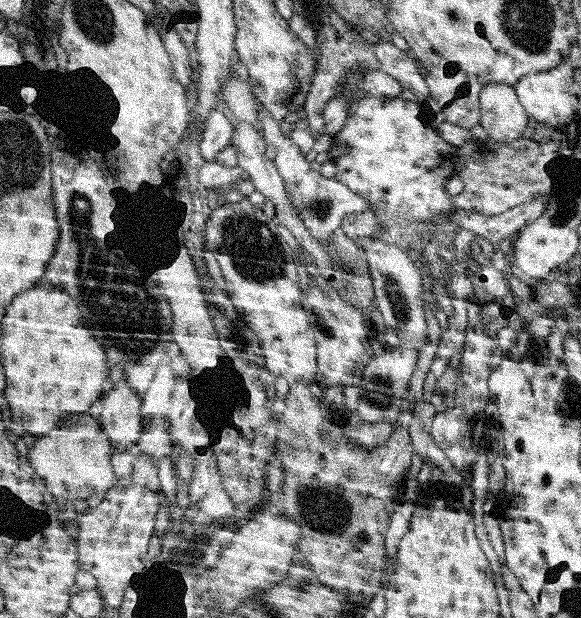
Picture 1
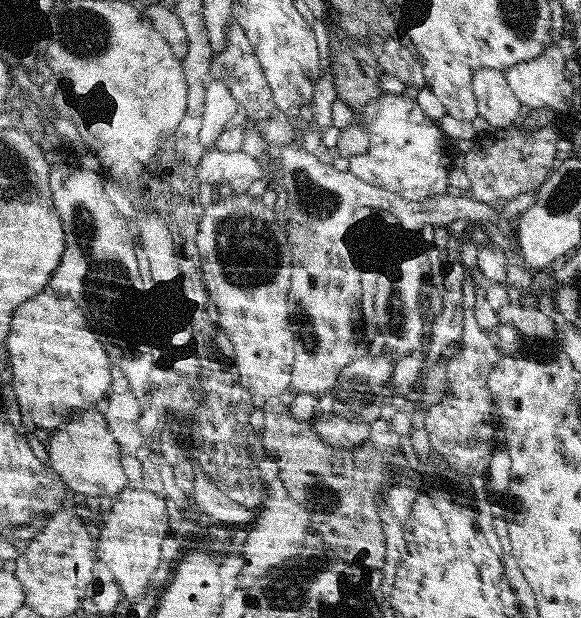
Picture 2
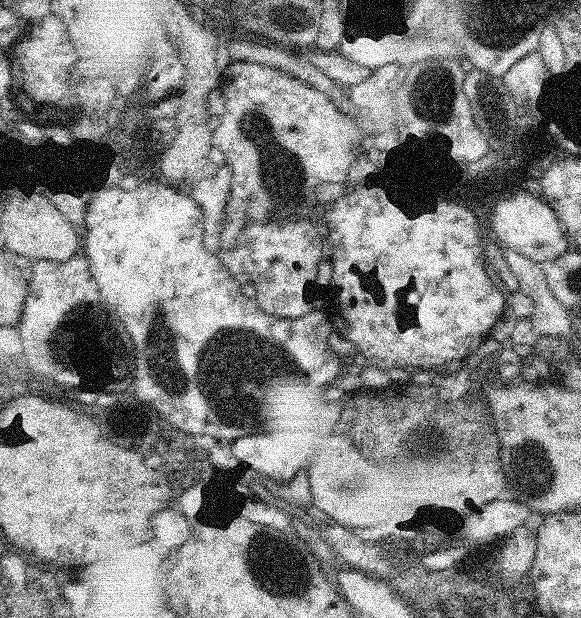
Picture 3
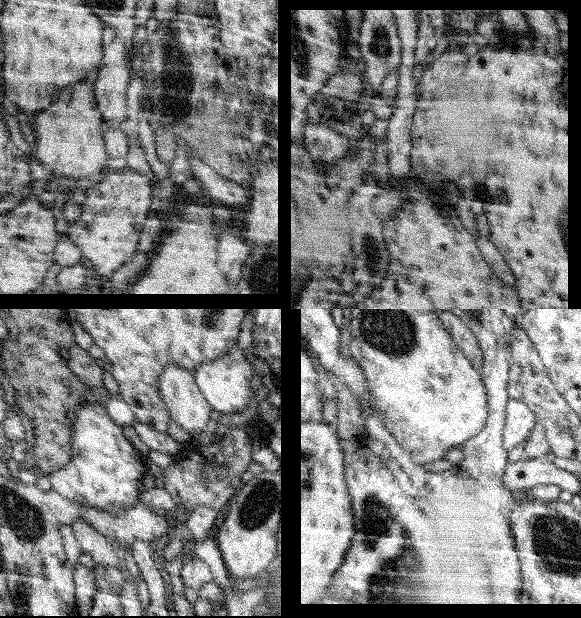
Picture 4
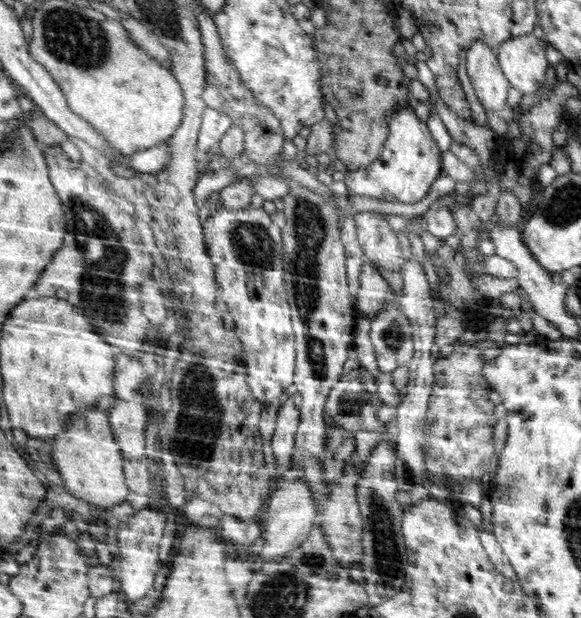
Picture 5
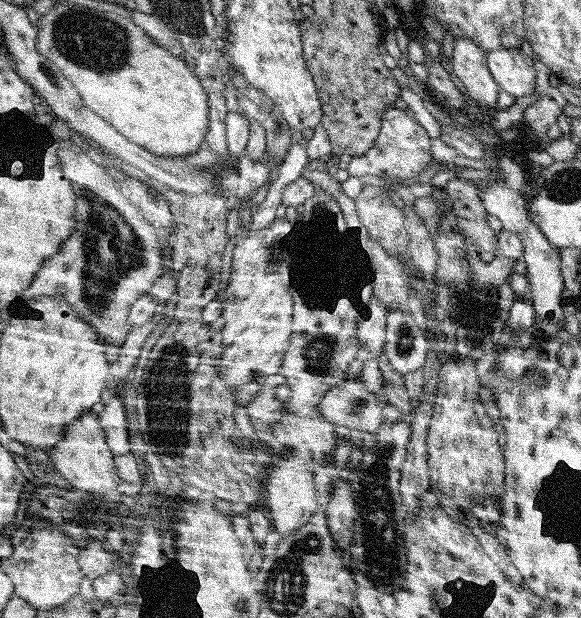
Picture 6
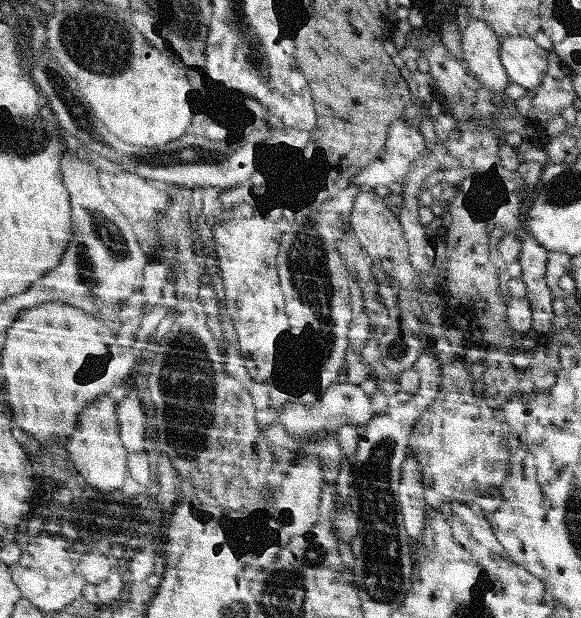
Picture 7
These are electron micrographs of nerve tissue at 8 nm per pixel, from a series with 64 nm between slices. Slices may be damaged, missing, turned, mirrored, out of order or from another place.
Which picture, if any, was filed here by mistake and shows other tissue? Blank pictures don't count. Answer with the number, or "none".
3

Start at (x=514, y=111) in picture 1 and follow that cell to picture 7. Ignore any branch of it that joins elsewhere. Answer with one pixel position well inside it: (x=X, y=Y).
(x=480, y=49)

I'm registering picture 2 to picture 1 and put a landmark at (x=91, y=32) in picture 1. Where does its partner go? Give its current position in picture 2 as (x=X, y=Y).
(x=78, y=45)

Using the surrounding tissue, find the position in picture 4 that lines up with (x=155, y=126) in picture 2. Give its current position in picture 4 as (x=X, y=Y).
(x=454, y=429)

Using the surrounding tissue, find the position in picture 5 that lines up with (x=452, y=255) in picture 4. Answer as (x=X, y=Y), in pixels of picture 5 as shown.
(x=463, y=557)

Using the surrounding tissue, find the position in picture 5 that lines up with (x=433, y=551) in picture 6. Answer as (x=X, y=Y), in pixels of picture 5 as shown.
(x=432, y=548)

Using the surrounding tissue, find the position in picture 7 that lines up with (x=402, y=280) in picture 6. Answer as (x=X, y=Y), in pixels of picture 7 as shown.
(x=398, y=291)

